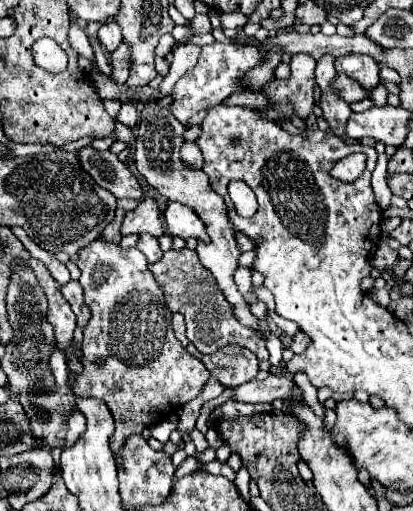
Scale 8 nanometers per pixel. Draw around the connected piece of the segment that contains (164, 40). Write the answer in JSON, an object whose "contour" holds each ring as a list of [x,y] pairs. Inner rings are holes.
{"contour":[[[163,35],[163,37],[159,39],[159,43],[157,43],[157,49],[155,49],[155,53],[157,53],[159,57],[165,57],[167,53],[171,53],[173,45],[175,45],[175,39],[173,39],[173,35]]]}

